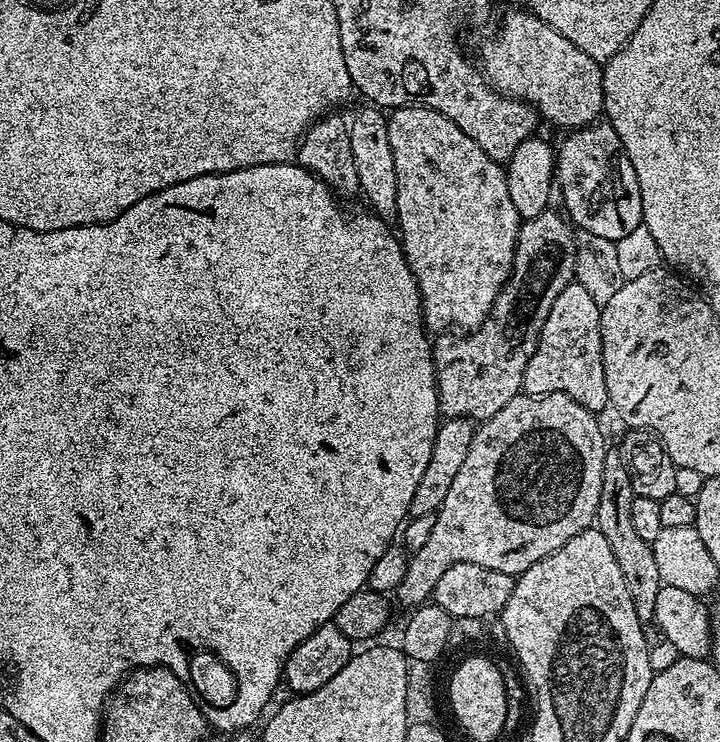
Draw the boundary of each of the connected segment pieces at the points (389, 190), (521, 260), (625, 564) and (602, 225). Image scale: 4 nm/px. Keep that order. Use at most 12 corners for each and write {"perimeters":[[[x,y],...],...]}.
{"perimeters":[[[363,106],[347,121],[360,196],[396,220],[398,173],[388,116]],[[559,211],[521,223],[512,273],[467,334],[432,340],[445,417],[521,395],[554,298],[576,279]],[[605,451],[595,527],[610,542],[642,622],[662,587],[652,545],[630,518],[623,455]],[[607,122],[556,152],[563,211],[613,241],[643,224],[634,166]]]}

